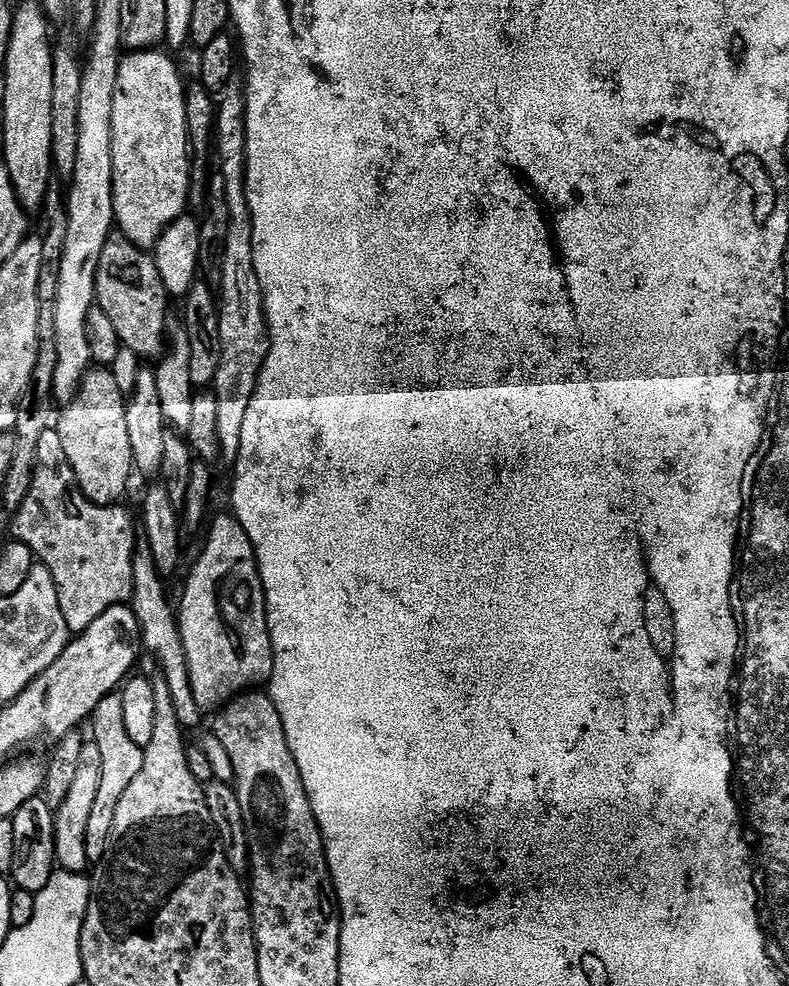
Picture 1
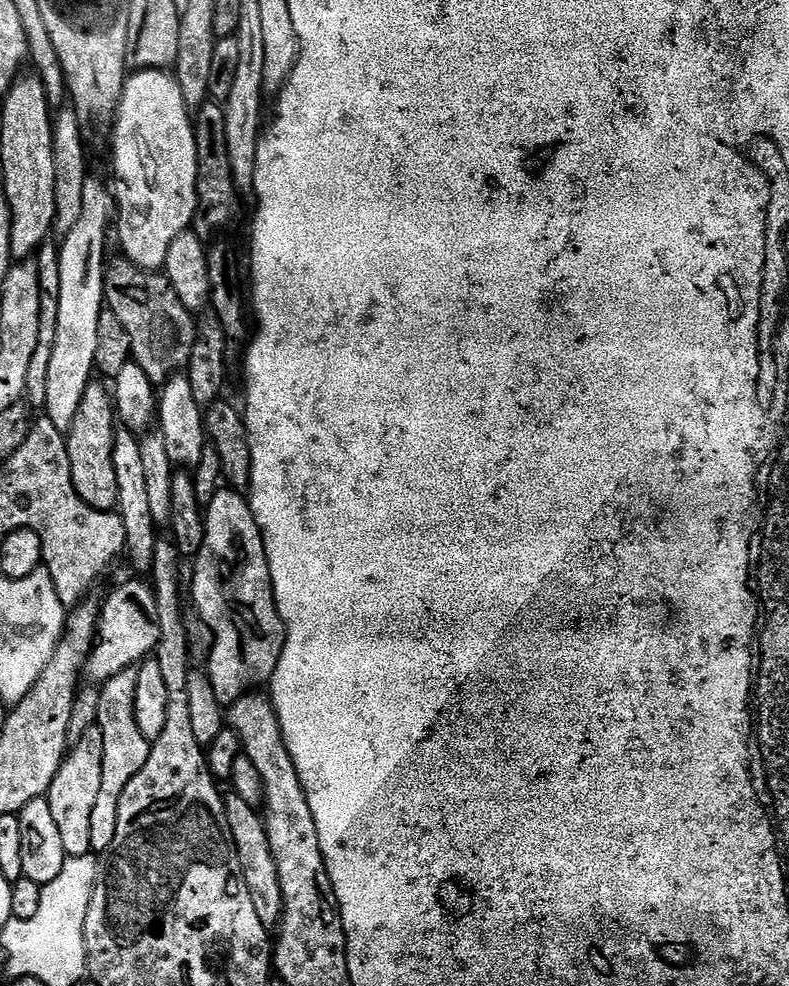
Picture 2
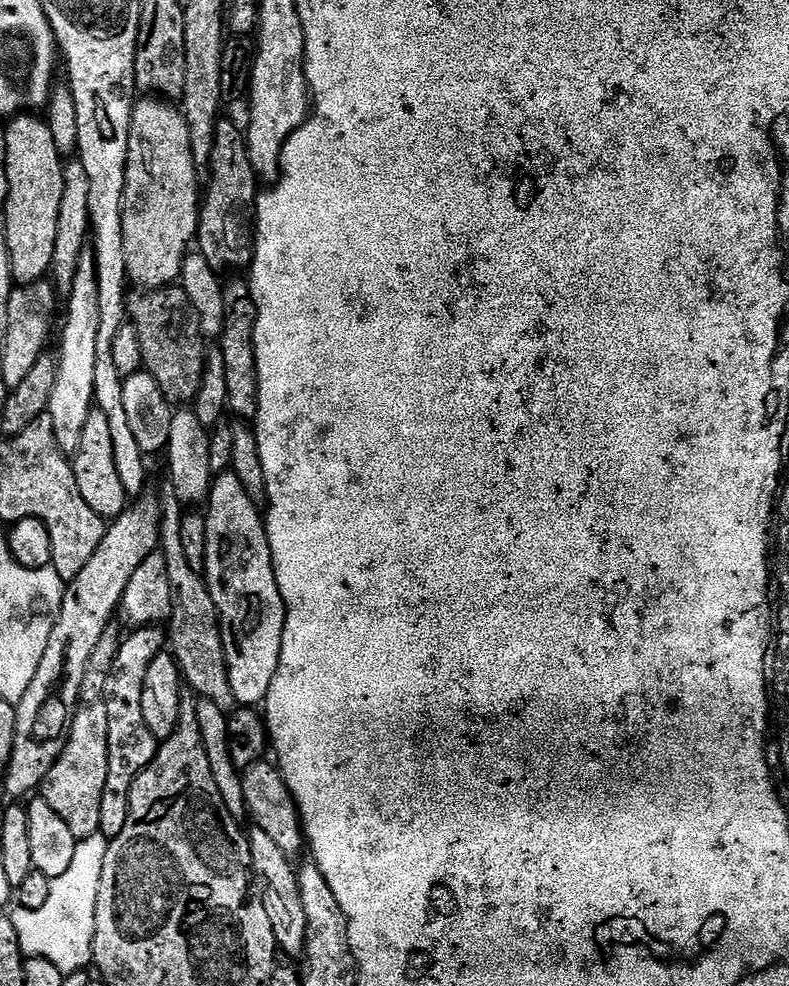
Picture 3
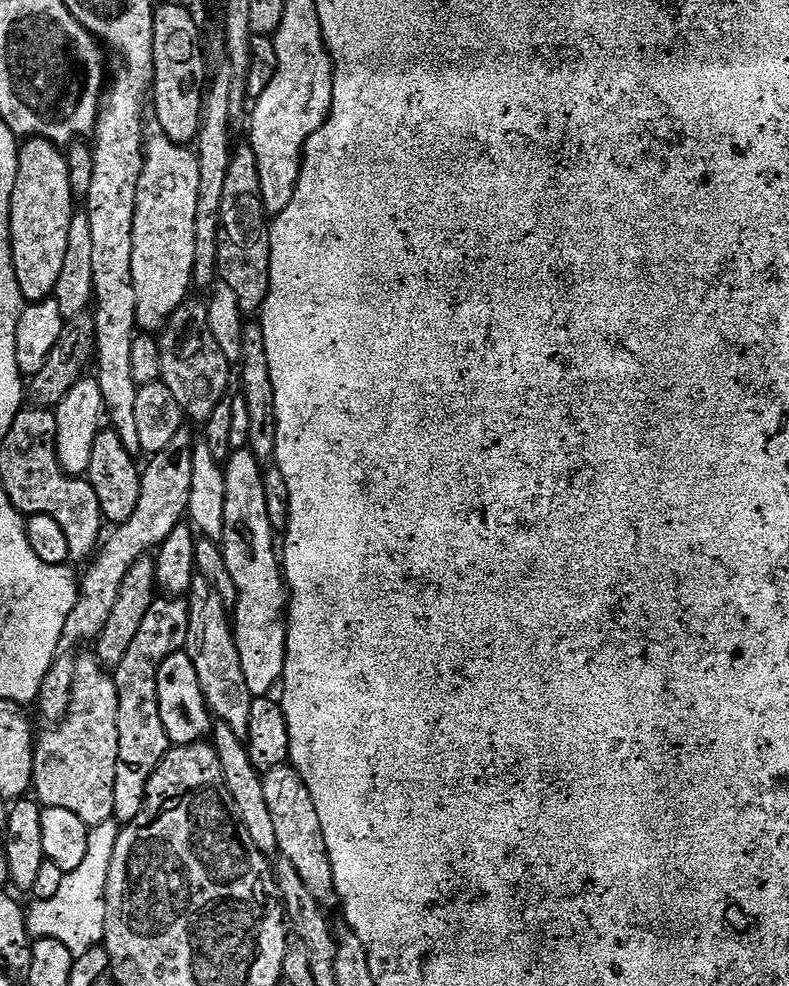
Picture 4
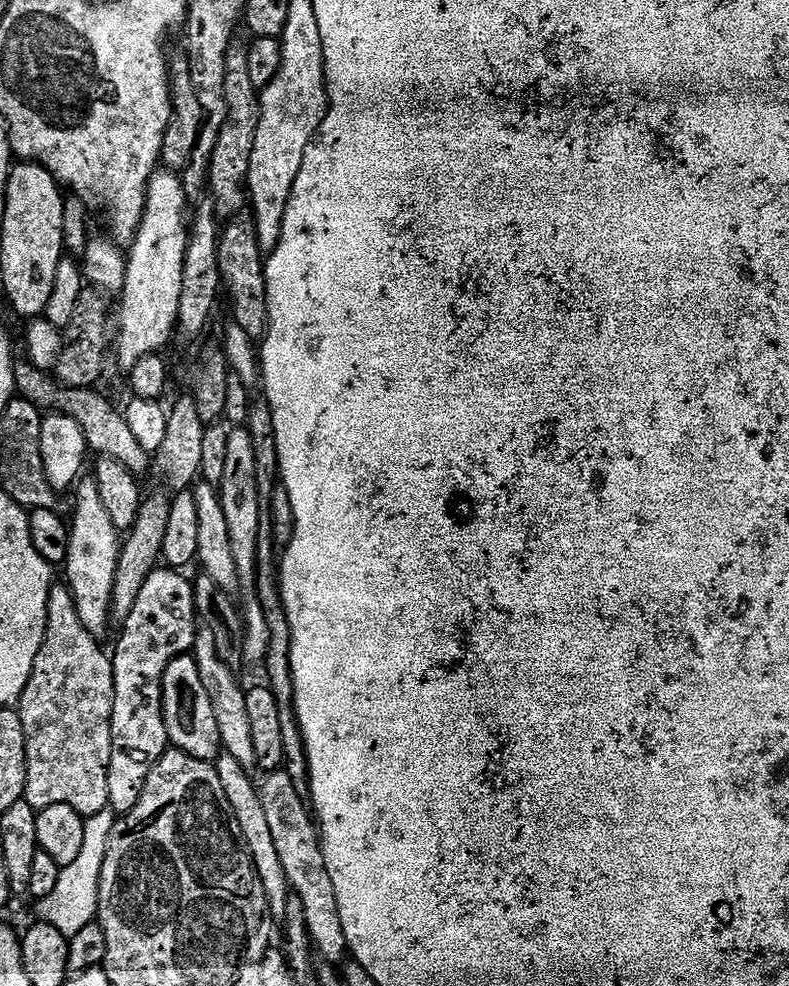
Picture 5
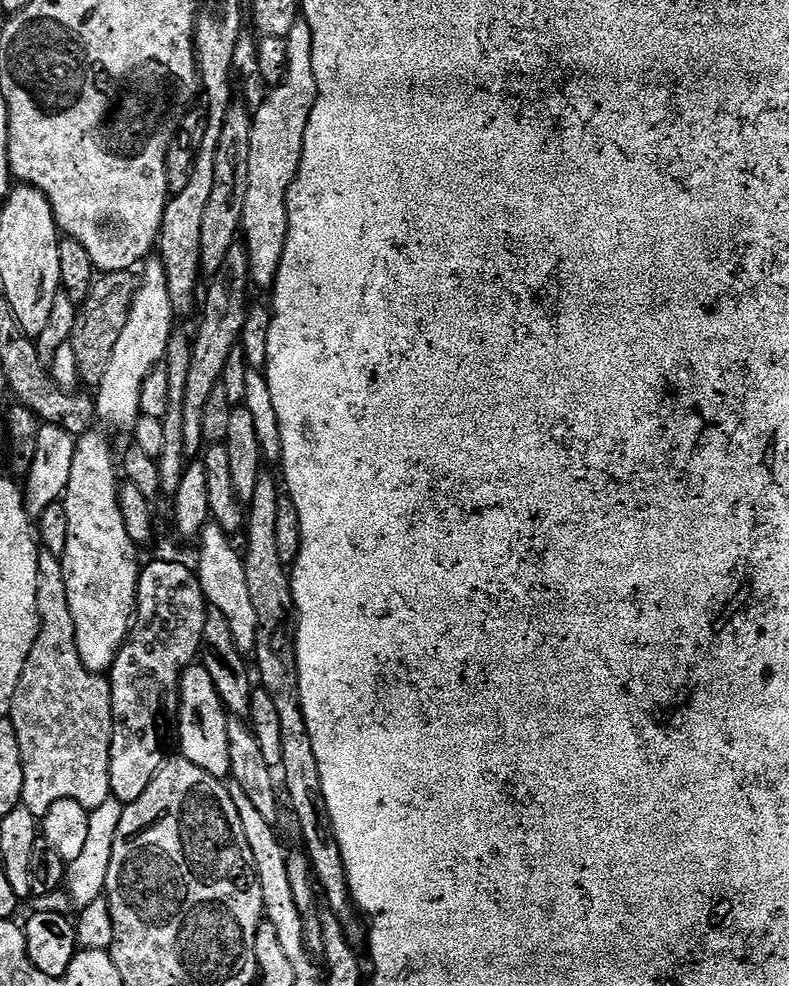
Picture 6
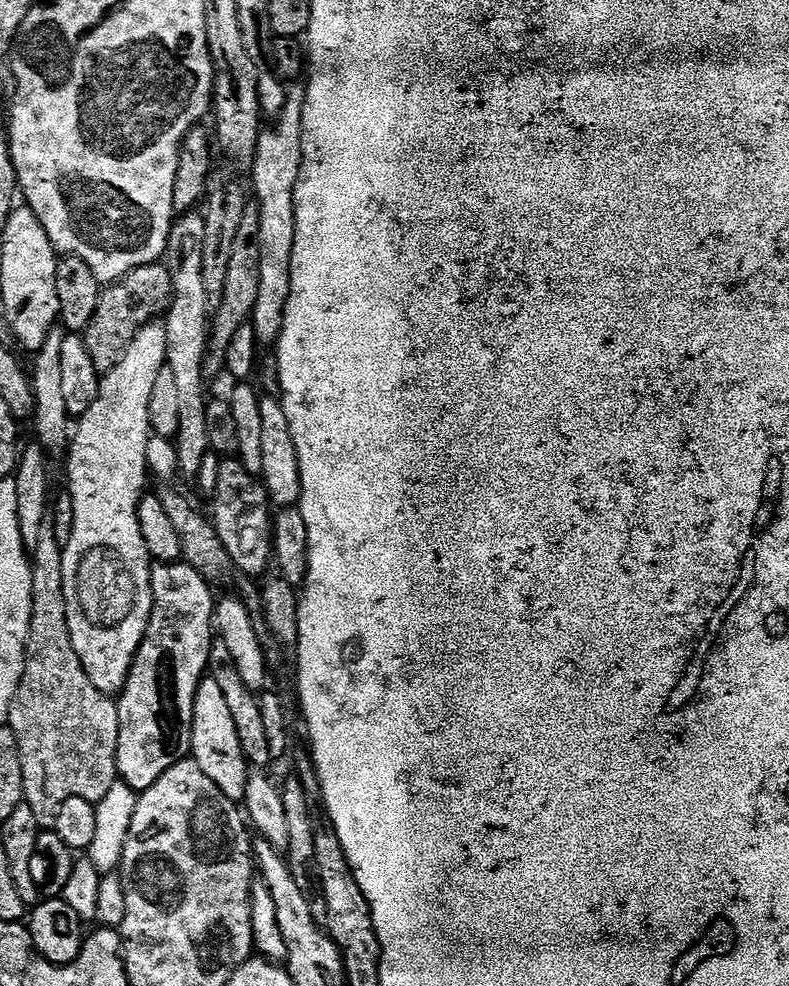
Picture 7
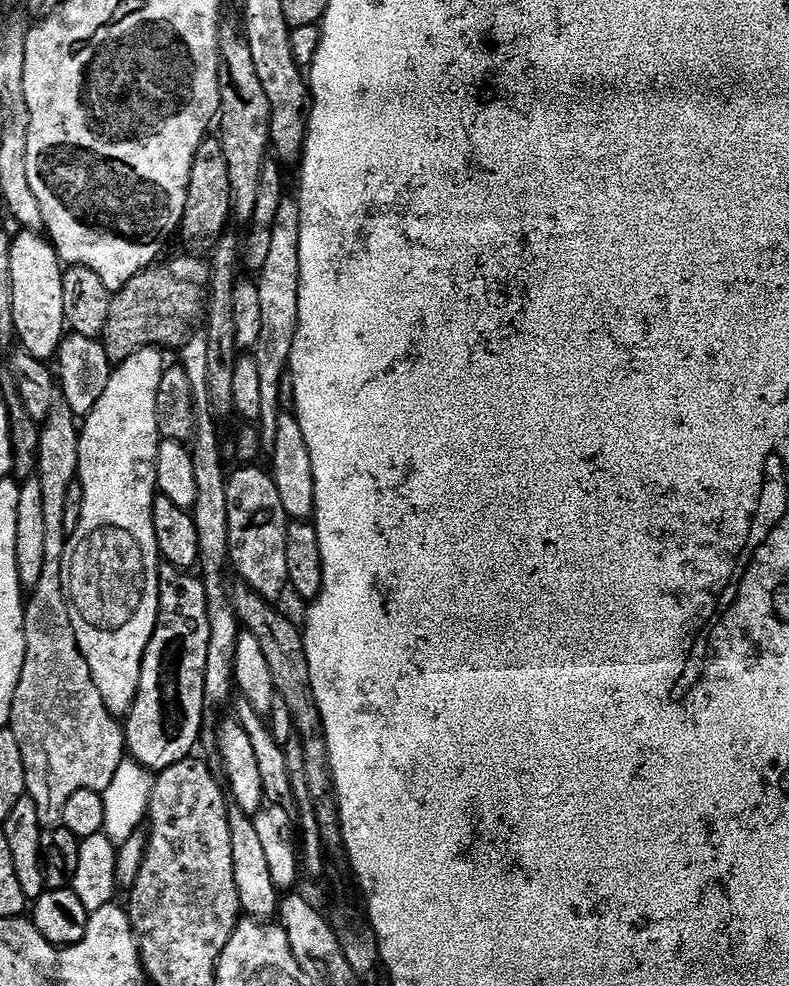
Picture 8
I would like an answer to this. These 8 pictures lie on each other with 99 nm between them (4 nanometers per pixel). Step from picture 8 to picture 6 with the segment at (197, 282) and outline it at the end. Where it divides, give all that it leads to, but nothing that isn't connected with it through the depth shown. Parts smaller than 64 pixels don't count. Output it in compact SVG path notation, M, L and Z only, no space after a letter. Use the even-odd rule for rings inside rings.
M131 271L106 272L97 275L92 290L76 314L76 325L70 341L74 354L78 358L80 375L83 383L91 386L99 385L106 374L106 366L110 366L110 358L114 354L116 339L128 321L128 311L132 299L136 296L138 280L132 277Z

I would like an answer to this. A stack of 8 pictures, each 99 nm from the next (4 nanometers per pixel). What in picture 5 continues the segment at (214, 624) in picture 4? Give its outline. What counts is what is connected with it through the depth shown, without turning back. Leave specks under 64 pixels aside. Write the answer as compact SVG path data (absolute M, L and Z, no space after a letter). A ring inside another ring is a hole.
M207 626L201 627L196 633L194 655L198 662L198 674L202 674L202 686L206 686L206 694L210 694L210 706L214 706L214 718L218 722L221 749L228 752L227 759L231 763L242 766L245 770L257 767L254 739L250 730L249 713L246 711L245 689L240 689L236 682L237 675L218 658L214 644L214 634Z

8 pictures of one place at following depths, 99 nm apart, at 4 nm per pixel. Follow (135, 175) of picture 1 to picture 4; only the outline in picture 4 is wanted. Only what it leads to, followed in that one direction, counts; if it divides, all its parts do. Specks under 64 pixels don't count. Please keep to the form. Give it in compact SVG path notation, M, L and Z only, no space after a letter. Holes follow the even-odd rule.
M163 134L155 135L149 135L144 145L144 165L138 178L130 258L136 322L144 330L163 328L164 321L189 295L188 288L193 285L198 205L199 170L195 151L170 142Z

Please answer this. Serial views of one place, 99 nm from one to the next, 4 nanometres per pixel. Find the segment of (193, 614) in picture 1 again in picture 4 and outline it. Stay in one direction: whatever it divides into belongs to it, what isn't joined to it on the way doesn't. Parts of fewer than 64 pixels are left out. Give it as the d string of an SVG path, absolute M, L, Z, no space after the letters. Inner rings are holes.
M247 447L237 448L223 461L224 505L222 506L222 532L218 537L220 556L228 571L228 580L236 591L236 609L230 612L232 635L236 638L238 662L242 666L242 678L246 682L249 697L267 697L281 683L284 674L284 652L288 648L286 627L286 585L278 556L272 553L272 523L267 520L264 480L260 478L261 461Z

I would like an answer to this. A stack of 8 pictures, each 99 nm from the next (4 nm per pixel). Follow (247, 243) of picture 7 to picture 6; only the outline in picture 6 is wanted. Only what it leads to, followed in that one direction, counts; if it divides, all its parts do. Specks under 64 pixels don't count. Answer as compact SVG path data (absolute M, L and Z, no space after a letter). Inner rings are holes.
M237 242L230 250L230 254L226 256L226 262L222 262L222 266L215 271L213 276L216 277L213 278L208 293L206 293L206 288L202 296L204 317L200 322L198 321L195 339L192 341L190 370L187 371L186 379L185 410L182 411L184 419L182 430L186 437L184 450L192 458L199 457L206 444L202 434L202 414L206 410L206 402L210 402L210 394L214 391L214 386L221 384L223 371L226 370L226 362L230 359L231 351L241 345L240 335L246 326L250 307L248 288L253 287L252 267L247 247L243 243Z

